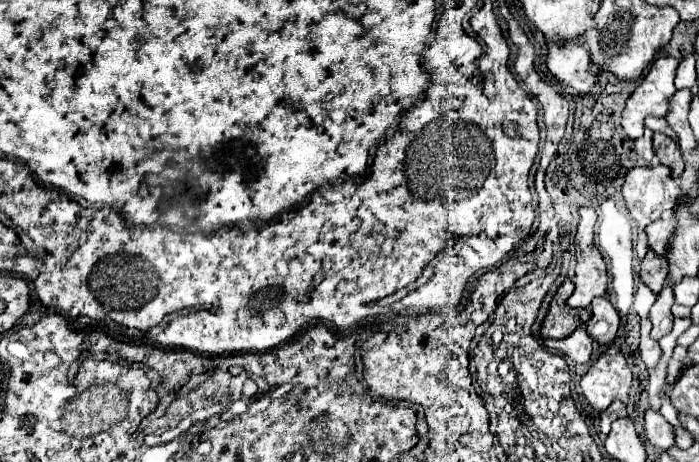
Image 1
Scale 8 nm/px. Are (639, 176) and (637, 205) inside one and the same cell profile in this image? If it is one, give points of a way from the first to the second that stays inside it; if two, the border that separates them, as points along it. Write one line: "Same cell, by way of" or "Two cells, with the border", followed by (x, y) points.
Same cell, by way of (647, 192)

